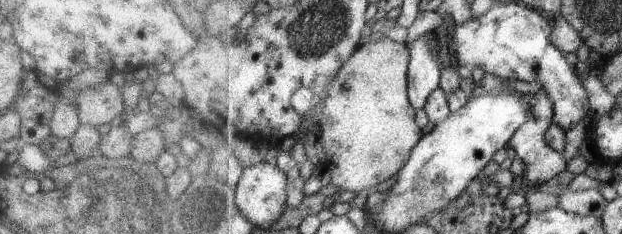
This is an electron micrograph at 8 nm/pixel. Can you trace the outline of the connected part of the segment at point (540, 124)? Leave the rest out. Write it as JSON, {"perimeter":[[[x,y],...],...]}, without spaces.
{"perimeter":[[[542,91],[526,96],[529,99],[529,105],[532,106],[531,119],[513,135],[512,141],[508,146],[513,150],[515,156],[518,156],[527,167],[524,181],[528,184],[542,184],[551,181],[559,173],[568,170],[568,162],[565,159],[564,153],[559,153],[559,151],[550,147],[545,139],[545,133],[548,133],[548,130],[554,123],[553,101]]]}

